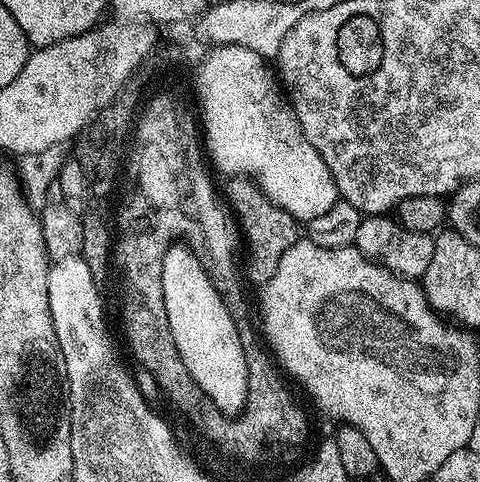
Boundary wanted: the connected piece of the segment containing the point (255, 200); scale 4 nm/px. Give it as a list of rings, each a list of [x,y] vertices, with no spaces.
[[[229,176],[222,189],[222,197],[228,200],[227,208],[236,212],[240,225],[244,228],[244,237],[248,240],[248,269],[257,283],[269,281],[286,251],[301,236],[302,229],[295,217],[282,207],[278,207],[256,186],[256,182],[247,177]]]

